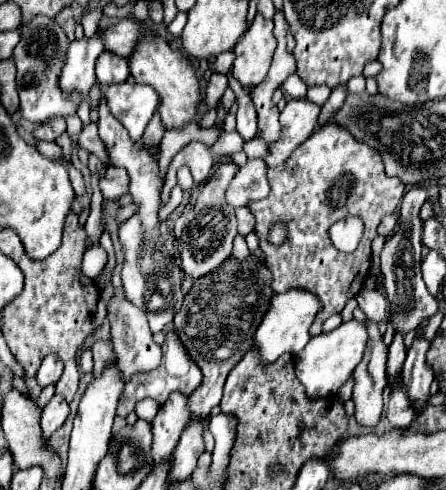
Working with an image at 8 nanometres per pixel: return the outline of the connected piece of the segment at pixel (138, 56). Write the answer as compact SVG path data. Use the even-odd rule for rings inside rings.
M147 33L141 41L141 47L135 49L135 57L129 59L131 75L137 83L151 85L159 97L159 115L165 131L171 129L183 129L185 125L197 121L199 117L199 103L201 103L201 89L199 79L195 75L195 67L189 63L189 59L181 51L171 51L165 39L161 39L155 33Z

